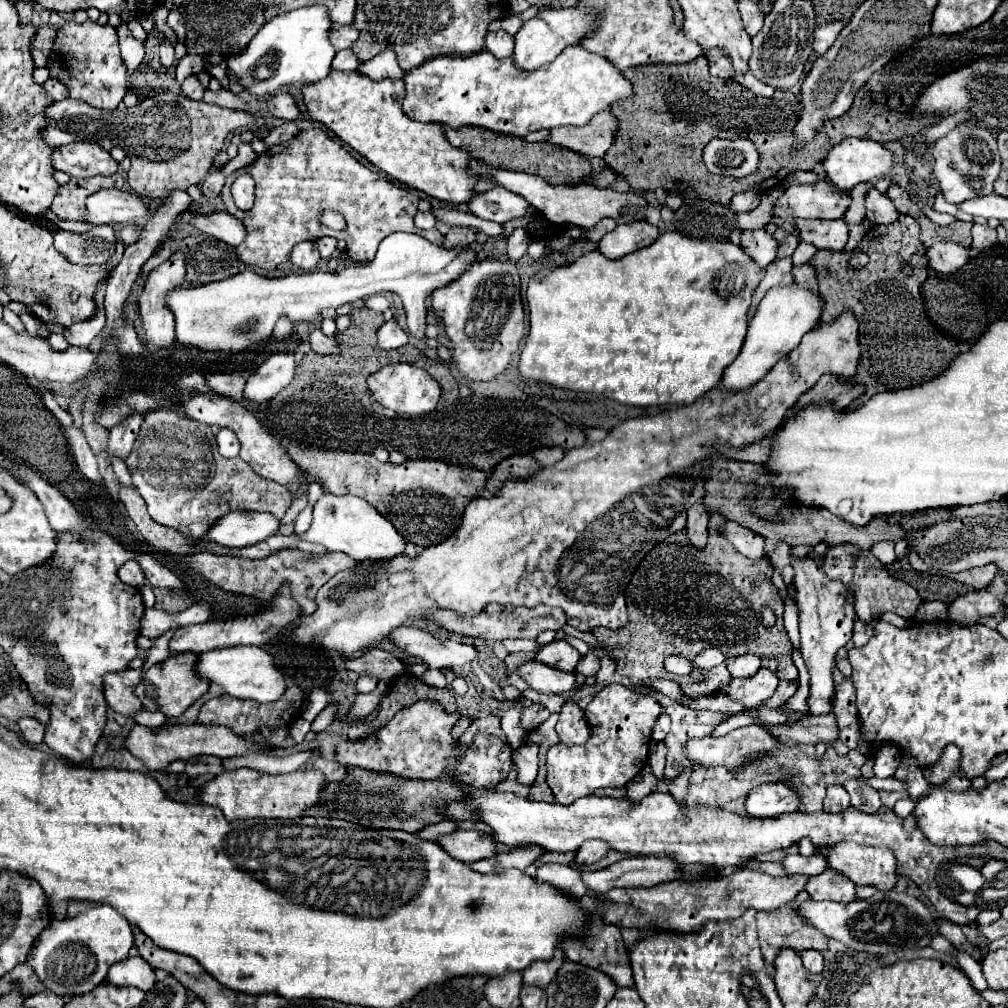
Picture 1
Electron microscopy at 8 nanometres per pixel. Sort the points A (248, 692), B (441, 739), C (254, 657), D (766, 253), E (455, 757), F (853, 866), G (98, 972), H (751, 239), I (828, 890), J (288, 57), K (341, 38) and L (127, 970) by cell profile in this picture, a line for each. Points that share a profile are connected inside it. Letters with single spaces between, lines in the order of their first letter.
A C
B E
D H
F
G
I
J
K
L

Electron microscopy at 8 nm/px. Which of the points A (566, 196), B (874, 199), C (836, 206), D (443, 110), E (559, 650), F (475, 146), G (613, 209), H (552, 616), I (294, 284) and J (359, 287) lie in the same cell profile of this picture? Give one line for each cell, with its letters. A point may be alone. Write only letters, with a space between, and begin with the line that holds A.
A G
B
C
D
E
F
H
I J

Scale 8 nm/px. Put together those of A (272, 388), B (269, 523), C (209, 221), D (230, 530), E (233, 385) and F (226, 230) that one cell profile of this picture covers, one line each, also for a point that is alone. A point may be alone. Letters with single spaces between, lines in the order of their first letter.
A
B D
C F
E

